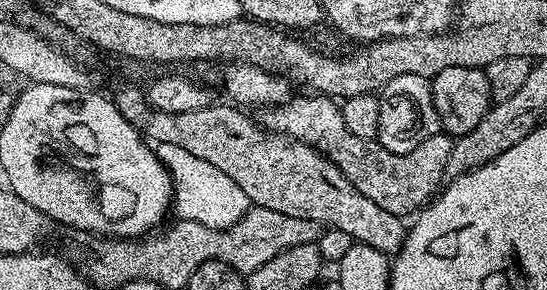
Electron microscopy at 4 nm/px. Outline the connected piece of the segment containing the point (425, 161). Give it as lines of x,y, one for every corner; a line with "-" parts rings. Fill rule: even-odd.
302,93
299,99
291,97
284,104
265,108
261,115
261,126
267,131
285,133
289,138
314,147
324,158
332,160
368,201
376,201
380,209
403,217
409,216
409,211
414,213
425,207
443,186
448,157
452,157
454,148
454,139
439,133
420,141
420,145
408,153
392,153
380,146
377,139
361,139
348,133
341,106
333,98
317,93

